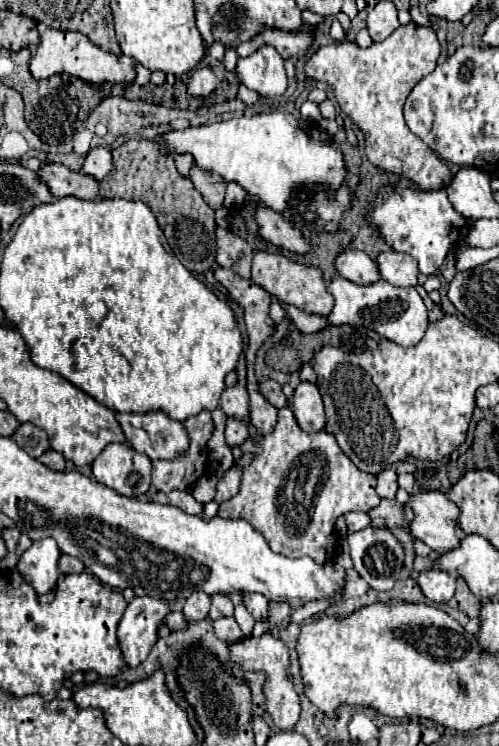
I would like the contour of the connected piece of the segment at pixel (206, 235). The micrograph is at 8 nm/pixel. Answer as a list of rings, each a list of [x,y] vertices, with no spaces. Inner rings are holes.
[[[130,139],[112,149],[114,169],[100,181],[104,199],[136,199],[146,203],[158,219],[172,253],[192,273],[204,273],[214,267],[216,259],[216,223],[214,209],[194,189],[188,177],[182,177],[172,155],[162,153],[162,145],[150,139]]]

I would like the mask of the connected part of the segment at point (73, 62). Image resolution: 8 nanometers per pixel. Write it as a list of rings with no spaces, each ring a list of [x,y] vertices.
[[[38,23],[38,33],[40,33],[40,45],[34,51],[30,59],[30,73],[34,79],[50,79],[52,75],[62,75],[68,73],[76,79],[88,81],[88,83],[132,83],[136,77],[136,61],[126,55],[110,55],[102,51],[100,47],[92,45],[90,39],[82,33],[72,33],[72,31],[56,31],[50,29],[42,23]]]

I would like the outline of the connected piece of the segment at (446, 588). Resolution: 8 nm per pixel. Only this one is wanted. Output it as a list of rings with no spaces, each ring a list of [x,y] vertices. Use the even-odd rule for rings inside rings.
[[[440,569],[422,571],[418,575],[418,585],[422,593],[436,603],[448,603],[456,591],[456,579]]]

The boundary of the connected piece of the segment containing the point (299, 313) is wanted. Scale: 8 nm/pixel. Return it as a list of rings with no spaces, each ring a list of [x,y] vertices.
[[[284,305],[286,307],[286,313],[288,317],[294,321],[294,325],[302,331],[302,333],[318,333],[322,331],[324,327],[328,327],[328,319],[326,317],[320,317],[316,313],[306,313],[294,305]]]

